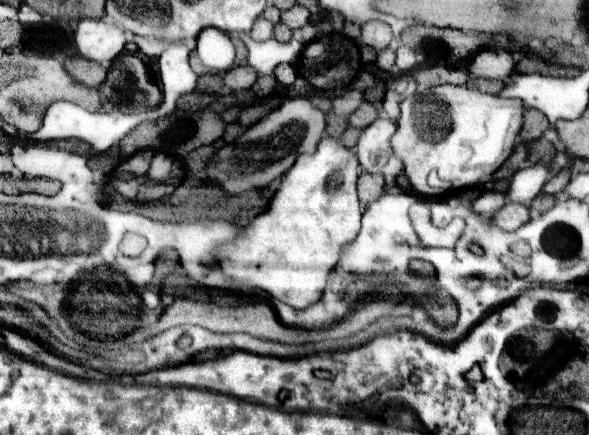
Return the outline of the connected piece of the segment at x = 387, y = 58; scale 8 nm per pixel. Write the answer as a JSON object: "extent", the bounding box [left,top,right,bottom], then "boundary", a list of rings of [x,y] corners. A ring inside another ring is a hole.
{"extent":[378,49,396,71],"boundary":[[[384,49],[384,51],[380,51],[378,53],[378,67],[382,69],[382,71],[394,71],[394,59],[396,59],[396,53],[392,51],[392,49]]]}

